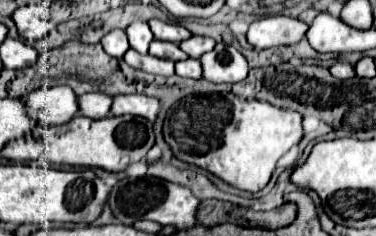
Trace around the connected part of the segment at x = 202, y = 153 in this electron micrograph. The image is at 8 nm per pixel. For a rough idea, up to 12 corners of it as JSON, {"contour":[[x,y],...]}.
{"contour":[[187,96],[163,134],[179,160],[259,192],[303,116]]}

